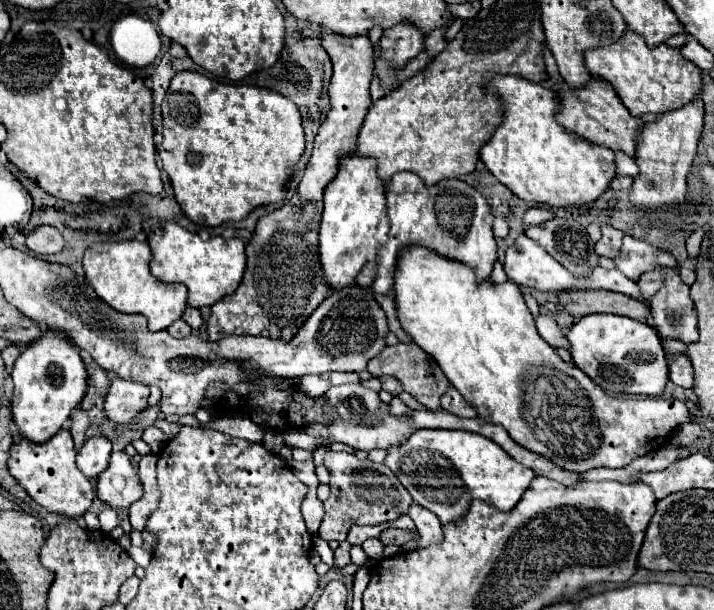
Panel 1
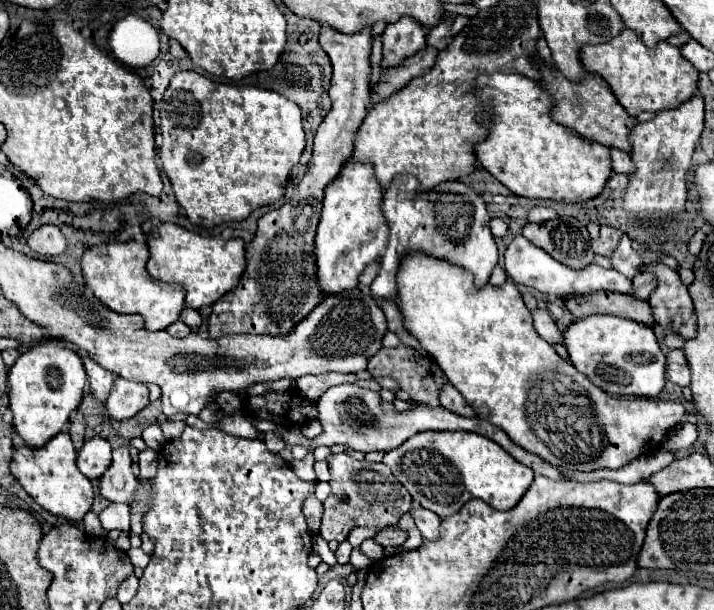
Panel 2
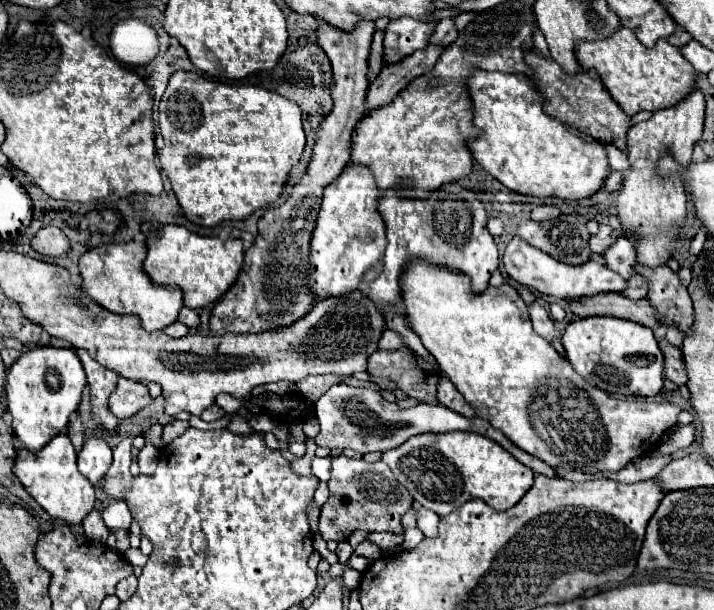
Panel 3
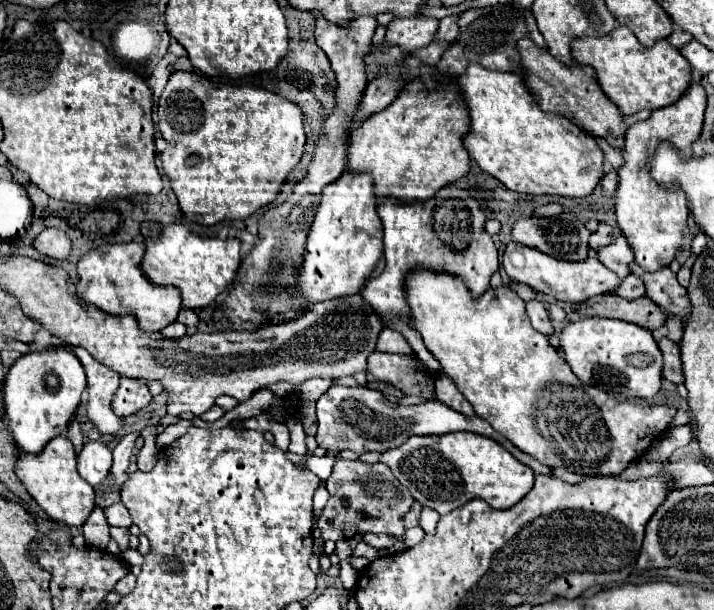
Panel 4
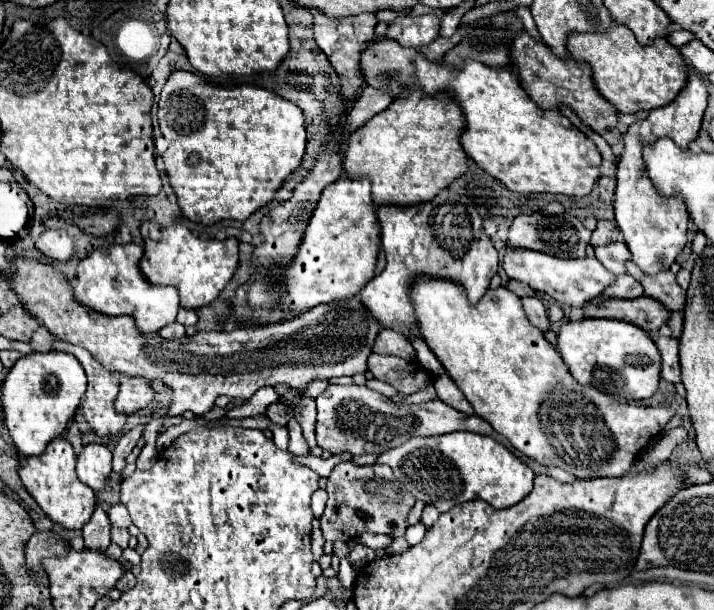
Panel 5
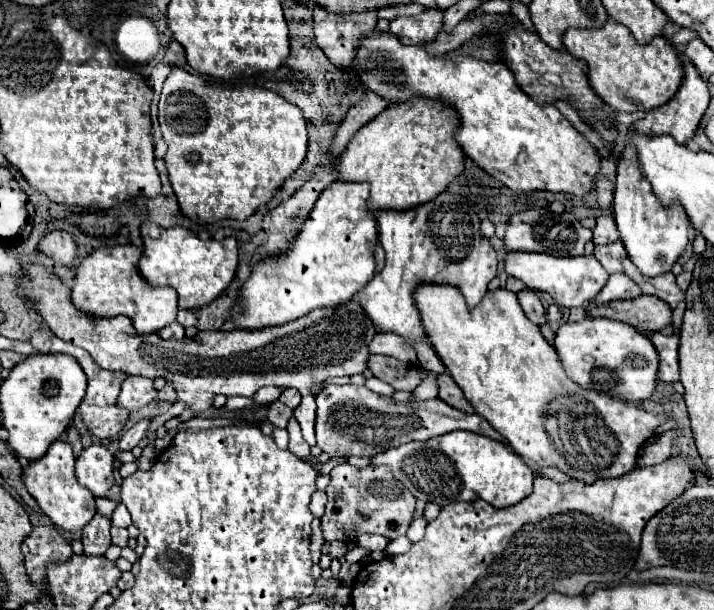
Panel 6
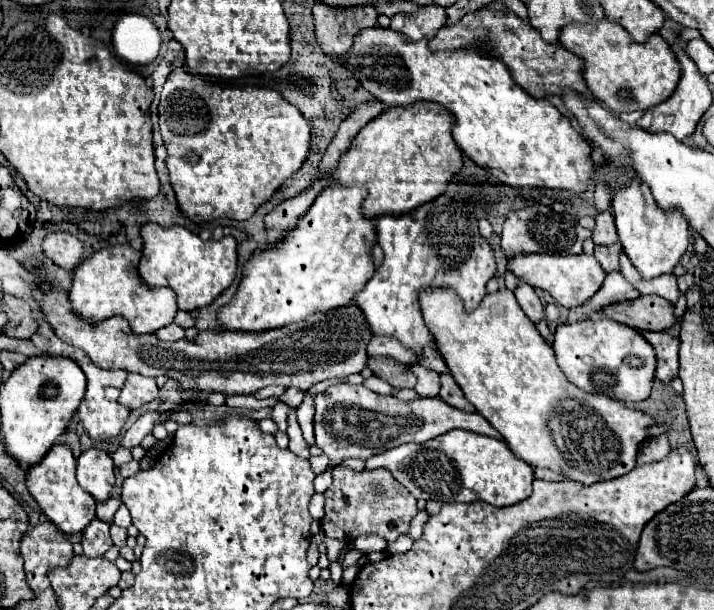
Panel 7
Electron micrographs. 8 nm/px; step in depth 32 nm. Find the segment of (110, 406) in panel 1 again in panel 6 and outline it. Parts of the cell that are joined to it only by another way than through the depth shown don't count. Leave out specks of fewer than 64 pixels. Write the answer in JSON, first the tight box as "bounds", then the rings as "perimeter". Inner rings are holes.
{"bounds":[118,376,158,410],"perimeter":[[[126,376],[122,384],[122,392],[118,396],[118,404],[126,410],[138,410],[152,402],[158,396],[154,388],[154,380],[144,378],[144,376]]]}

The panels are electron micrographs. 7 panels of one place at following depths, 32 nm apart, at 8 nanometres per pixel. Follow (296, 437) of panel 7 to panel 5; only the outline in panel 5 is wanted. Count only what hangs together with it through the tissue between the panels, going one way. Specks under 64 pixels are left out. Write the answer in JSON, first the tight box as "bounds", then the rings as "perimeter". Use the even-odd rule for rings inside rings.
{"bounds":[288,418,310,456],"perimeter":[[[292,418],[290,422],[288,422],[288,432],[290,432],[290,444],[288,444],[288,450],[294,454],[294,456],[306,456],[306,454],[310,454],[310,448],[308,448],[308,444],[306,444],[306,440],[304,440],[304,436],[302,436],[302,428],[300,428],[300,424]]]}

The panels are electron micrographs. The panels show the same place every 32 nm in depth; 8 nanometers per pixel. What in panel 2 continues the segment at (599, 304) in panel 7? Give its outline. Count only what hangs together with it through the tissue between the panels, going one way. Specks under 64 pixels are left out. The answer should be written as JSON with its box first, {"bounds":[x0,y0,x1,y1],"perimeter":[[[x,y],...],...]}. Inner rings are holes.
{"bounds":[632,274,656,300],"perimeter":[[[638,274],[638,276],[634,276],[634,278],[632,278],[632,290],[634,290],[632,296],[634,296],[634,298],[646,298],[646,300],[648,300],[654,282],[656,282],[656,280],[652,280],[652,276],[648,276],[648,274]]]}

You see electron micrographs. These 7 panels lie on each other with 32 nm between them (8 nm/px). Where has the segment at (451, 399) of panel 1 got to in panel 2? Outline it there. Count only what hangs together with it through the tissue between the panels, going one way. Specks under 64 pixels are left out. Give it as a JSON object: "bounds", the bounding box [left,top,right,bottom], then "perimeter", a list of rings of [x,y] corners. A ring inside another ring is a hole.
{"bounds":[440,382,474,418],"perimeter":[[[448,382],[444,384],[444,388],[440,390],[440,404],[450,410],[450,412],[456,412],[460,416],[466,416],[466,418],[472,418],[474,416],[474,410],[472,406],[466,404],[466,400],[462,398],[462,394]]]}

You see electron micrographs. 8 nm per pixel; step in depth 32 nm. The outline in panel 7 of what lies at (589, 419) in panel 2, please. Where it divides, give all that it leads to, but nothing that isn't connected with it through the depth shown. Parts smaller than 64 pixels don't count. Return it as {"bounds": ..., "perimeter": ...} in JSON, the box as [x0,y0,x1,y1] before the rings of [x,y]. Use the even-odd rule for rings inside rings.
{"bounds":[420,288,656,486],"perimeter":[[[506,288],[486,294],[472,314],[462,310],[460,298],[452,296],[452,292],[424,292],[424,296],[420,296],[420,306],[424,322],[428,328],[432,328],[436,346],[446,360],[450,374],[462,388],[468,402],[474,404],[476,412],[480,412],[502,434],[516,458],[524,460],[532,468],[554,470],[564,478],[576,480],[584,486],[624,476],[636,466],[638,446],[646,440],[646,428],[656,422],[650,416],[628,408],[620,400],[582,392],[572,382],[568,382],[556,364],[552,348],[538,334],[534,322],[522,312],[512,290]],[[612,446],[620,446],[616,458],[612,458],[612,450],[616,450]]]}

